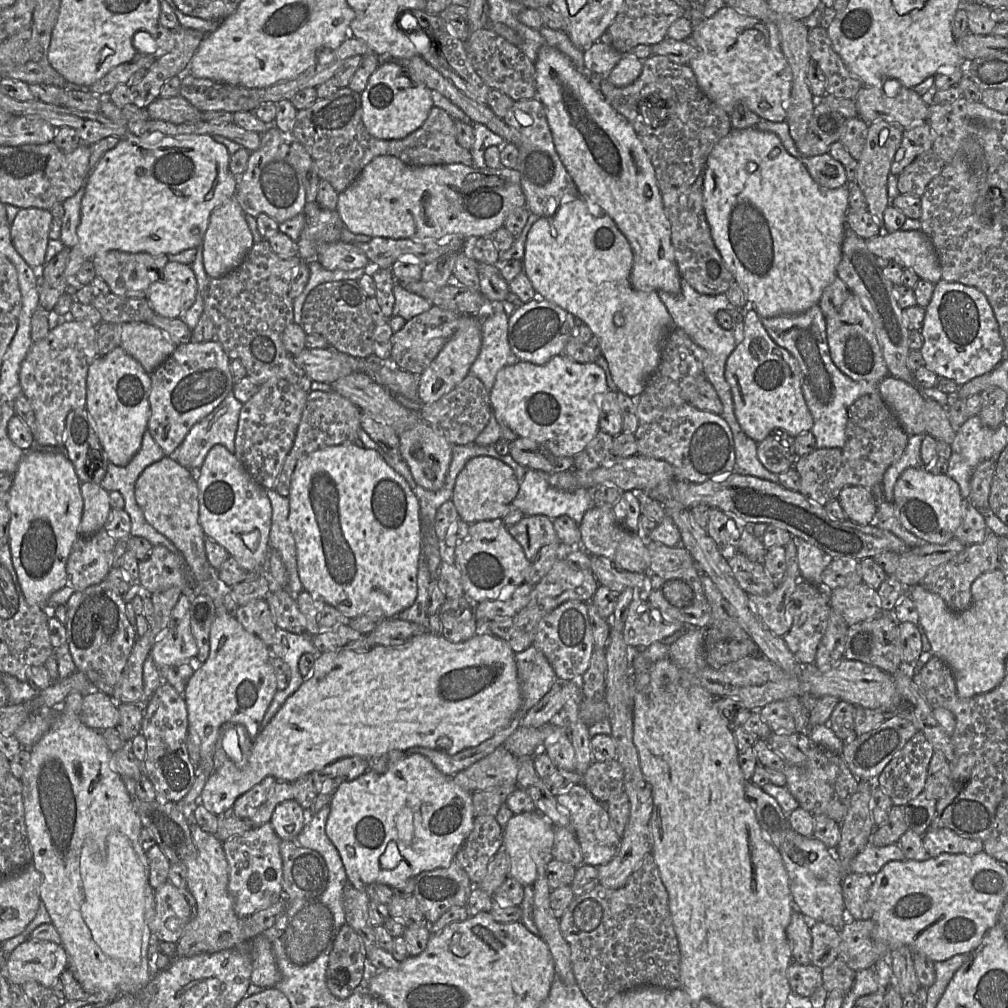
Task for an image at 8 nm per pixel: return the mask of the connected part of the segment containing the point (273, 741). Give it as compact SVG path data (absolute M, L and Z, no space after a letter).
M479 630L472 638L458 643L453 643L432 633L416 636L401 645L378 645L365 652L345 651L339 653L322 653L314 663L313 673L310 678L305 678L302 685L290 695L273 719L253 739L251 754L247 764L238 768L231 760L226 760L219 768L208 777L200 795L200 803L216 816L231 813L234 802L242 794L256 784L262 782L267 776L274 777L277 781L294 782L299 777L320 770L330 763L345 757L360 756L371 758L381 756L391 750L407 750L412 747L426 747L442 751L449 755L457 754L467 748L478 746L491 738L498 730L507 727L518 715L522 704L520 683L515 662L515 653L503 639L486 630Z

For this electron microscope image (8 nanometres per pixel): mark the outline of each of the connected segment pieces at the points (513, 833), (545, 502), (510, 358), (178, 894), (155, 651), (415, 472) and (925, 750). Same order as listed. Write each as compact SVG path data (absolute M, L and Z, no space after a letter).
M538 811L514 814L503 829L503 845L510 858L508 876L524 887L533 885L540 870L546 869L554 857L554 825Z
M527 469L524 478L519 482L519 490L511 505L522 511L524 516L544 515L550 519L555 519L562 515L567 515L579 525L584 514L594 507L592 490L577 488L572 491L563 490L549 483L550 476L542 470Z
M493 311L484 317L480 352L470 367L469 373L483 383L489 392L500 369L517 363L508 341L509 317L505 311Z
M167 881L154 890L155 916L150 928L154 939L158 941L178 942L184 933L186 925L196 914L196 901L188 889L180 889Z
M181 594L170 620L150 651L150 657L161 669L171 665L190 663L197 656L198 647L191 631L190 599Z
M426 421L398 434L399 451L418 486L437 491L444 485L452 447Z
M917 732L885 766L875 781L894 805L905 805L925 788L933 747Z

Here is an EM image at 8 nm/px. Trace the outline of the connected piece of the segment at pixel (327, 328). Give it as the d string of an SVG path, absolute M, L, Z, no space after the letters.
M357 280L325 282L315 287L307 296L302 309L302 328L305 333L318 334L326 339L329 347L353 357L367 358L374 354L373 331L375 324L367 308L367 295Z

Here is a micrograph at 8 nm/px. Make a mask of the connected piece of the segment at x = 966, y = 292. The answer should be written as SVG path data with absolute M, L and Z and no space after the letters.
M939 280L935 284L931 301L925 308L920 333L923 338L920 353L926 367L937 376L955 381L959 386L993 371L1005 358L1004 342L993 309L983 292L972 286Z

